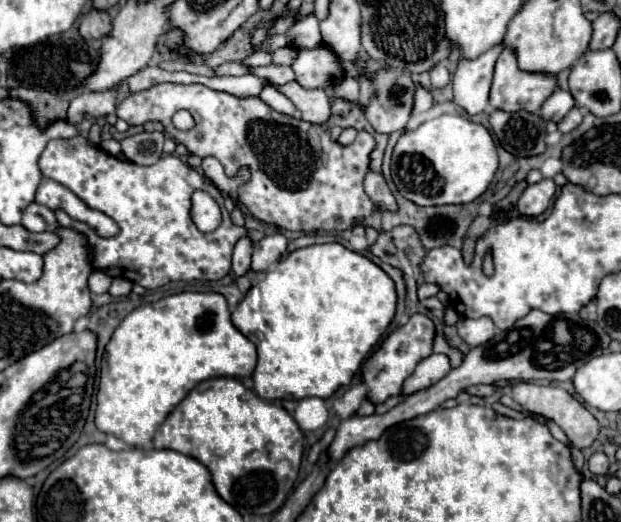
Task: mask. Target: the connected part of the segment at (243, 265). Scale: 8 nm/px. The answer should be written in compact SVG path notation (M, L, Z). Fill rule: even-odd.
M247 236L241 238L235 246L235 252L233 252L233 272L235 272L235 276L245 276L249 272L251 252L253 252L251 240Z

